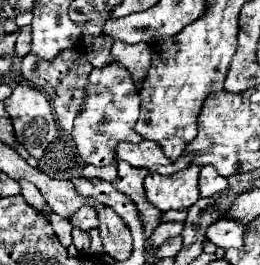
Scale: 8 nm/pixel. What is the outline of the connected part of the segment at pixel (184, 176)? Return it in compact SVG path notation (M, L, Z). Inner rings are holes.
M190 165L168 177L150 173L144 179L148 201L160 211L190 209L200 199L198 173L200 173L200 167L196 165Z

